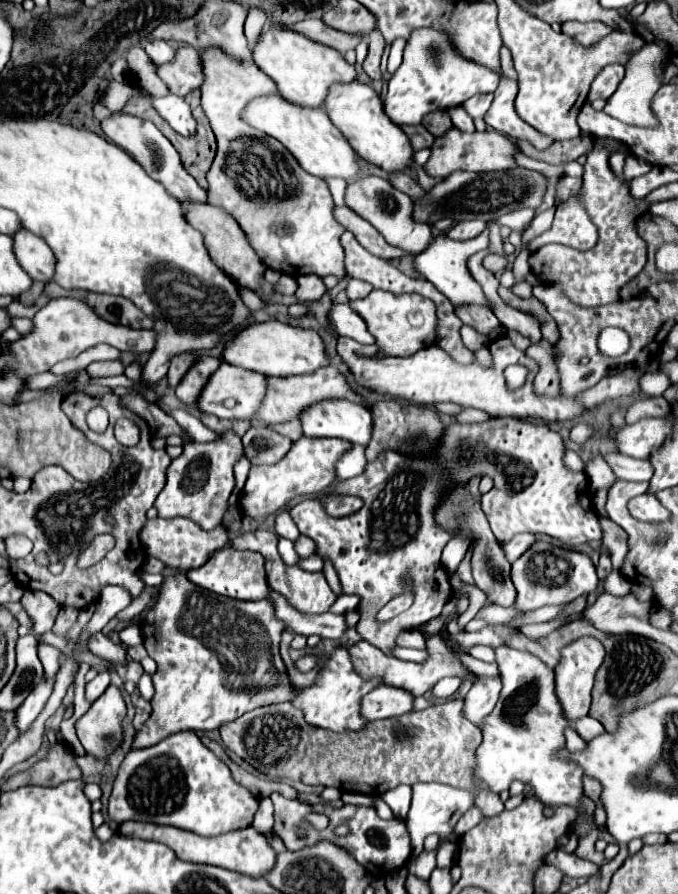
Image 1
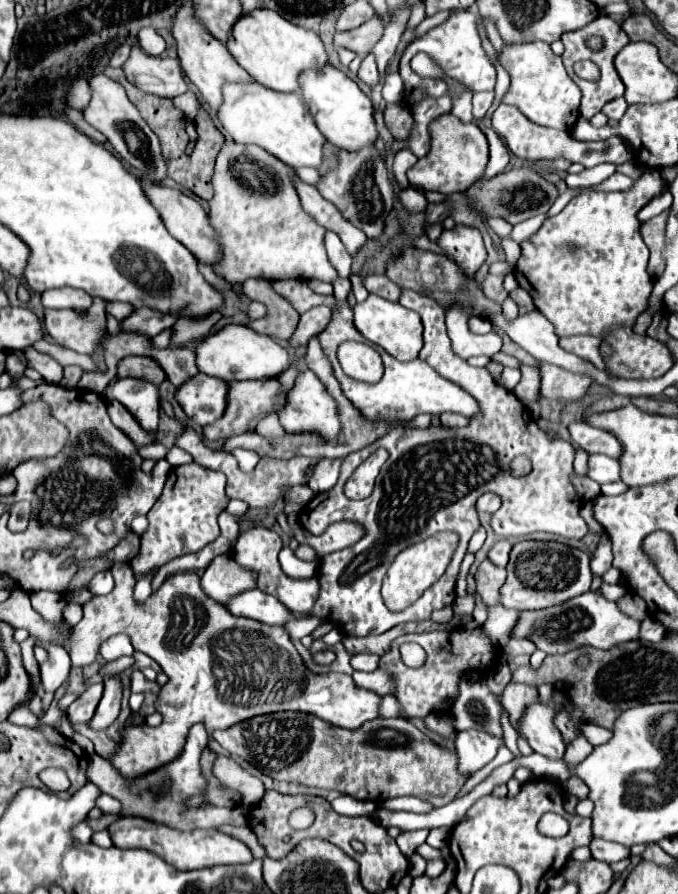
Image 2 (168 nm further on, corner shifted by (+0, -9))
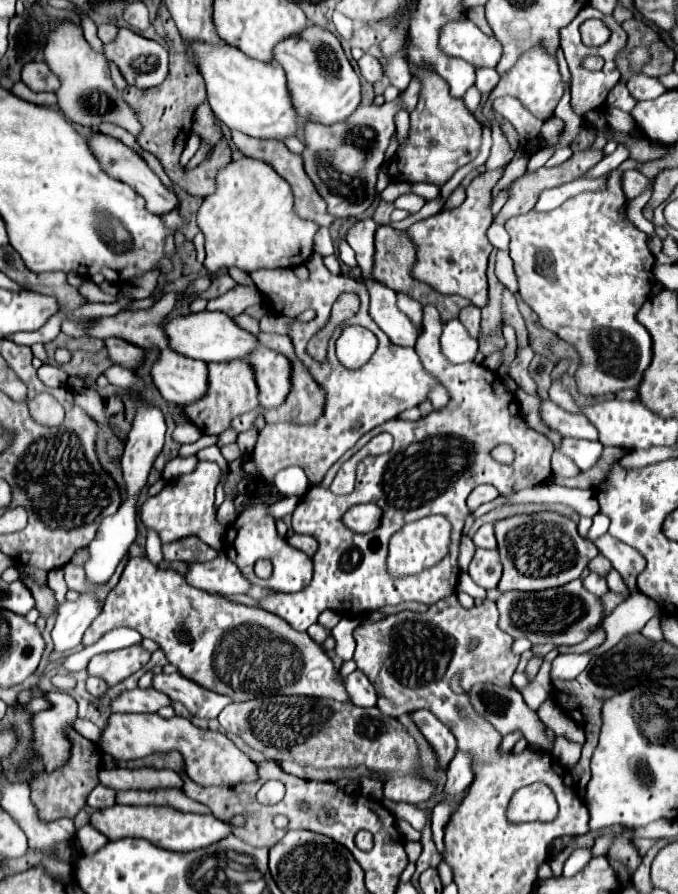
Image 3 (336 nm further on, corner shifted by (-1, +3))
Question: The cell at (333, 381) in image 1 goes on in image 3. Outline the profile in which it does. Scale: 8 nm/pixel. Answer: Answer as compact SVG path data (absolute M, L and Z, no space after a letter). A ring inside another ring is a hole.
M234 360L228 364L208 364L210 370L210 384L212 388L208 390L208 396L202 402L182 406L184 414L190 418L194 426L198 426L204 434L222 434L230 422L258 406L258 384L256 384L256 374L250 362L246 360Z

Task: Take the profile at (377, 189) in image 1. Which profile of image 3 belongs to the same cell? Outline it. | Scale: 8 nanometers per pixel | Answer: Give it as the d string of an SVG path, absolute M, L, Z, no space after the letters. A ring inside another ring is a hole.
M412 78L408 88L392 102L384 102L382 106L370 104L360 106L350 120L344 120L344 124L312 124L308 122L304 126L306 132L306 150L302 154L304 168L312 182L316 184L316 190L322 194L322 198L328 202L328 212L332 212L338 218L358 218L358 214L364 214L372 202L378 198L376 192L376 180L380 166L384 162L386 148L390 146L390 140L396 132L396 114L400 110L412 112L418 104L422 90L422 82L418 78Z

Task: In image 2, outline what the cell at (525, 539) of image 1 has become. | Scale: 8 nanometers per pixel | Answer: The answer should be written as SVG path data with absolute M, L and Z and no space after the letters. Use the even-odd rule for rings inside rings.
M499 540L491 546L491 550L487 552L487 558L495 564L495 566L507 566L509 562L509 550L511 550L511 542L509 540Z

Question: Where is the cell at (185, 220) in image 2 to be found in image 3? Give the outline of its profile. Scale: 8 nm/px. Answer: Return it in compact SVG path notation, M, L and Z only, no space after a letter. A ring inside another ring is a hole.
M100 134L100 136L96 136L96 138L88 140L88 142L90 142L90 148L94 150L94 154L98 156L102 168L104 168L112 178L116 178L116 180L120 180L120 182L126 182L126 184L128 184L130 188L134 188L140 196L144 196L148 212L162 216L162 214L180 210L180 198L178 198L178 194L176 194L174 190L166 188L166 186L162 184L162 180L148 168L148 164L146 164L134 150L130 150L128 146L124 146L120 140L110 138L110 136L104 136L104 134Z

